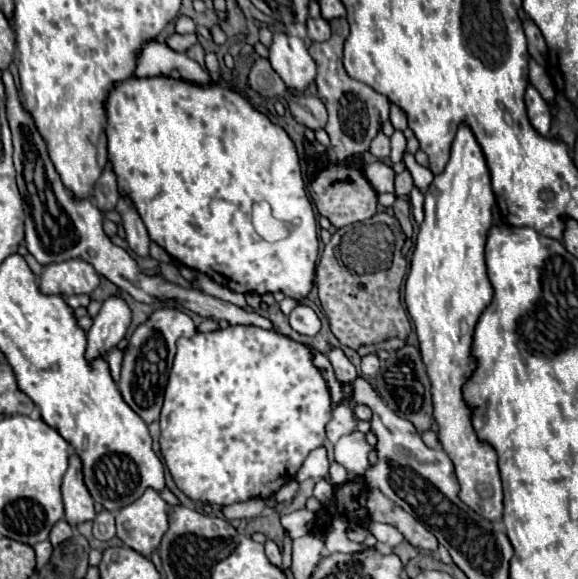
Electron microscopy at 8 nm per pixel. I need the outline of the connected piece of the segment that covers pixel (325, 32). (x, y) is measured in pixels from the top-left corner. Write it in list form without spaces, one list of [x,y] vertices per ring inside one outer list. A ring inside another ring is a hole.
[[[308,17],[308,37],[310,41],[328,41],[330,39],[330,25],[326,19],[312,19]]]

